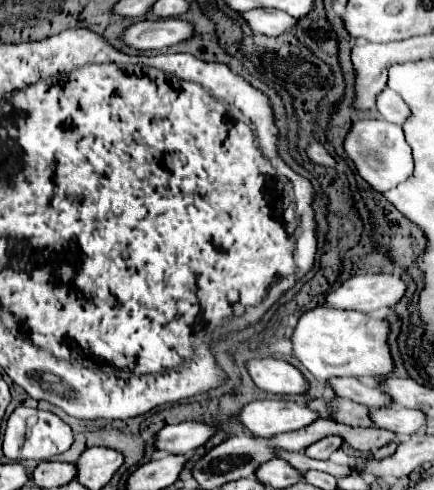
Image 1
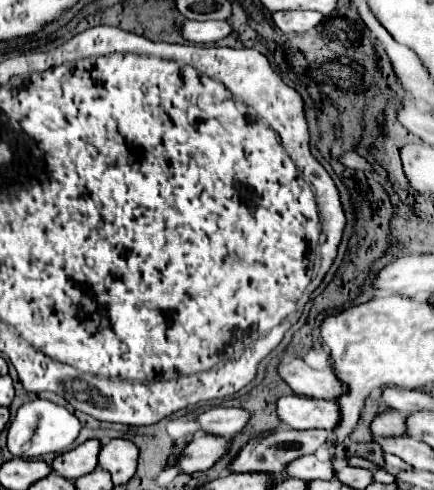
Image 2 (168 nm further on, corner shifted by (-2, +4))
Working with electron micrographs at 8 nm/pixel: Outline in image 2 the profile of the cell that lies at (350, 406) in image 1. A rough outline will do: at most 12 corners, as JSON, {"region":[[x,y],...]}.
{"region":[[393,409],[373,419],[371,433],[403,435],[405,419]]}

